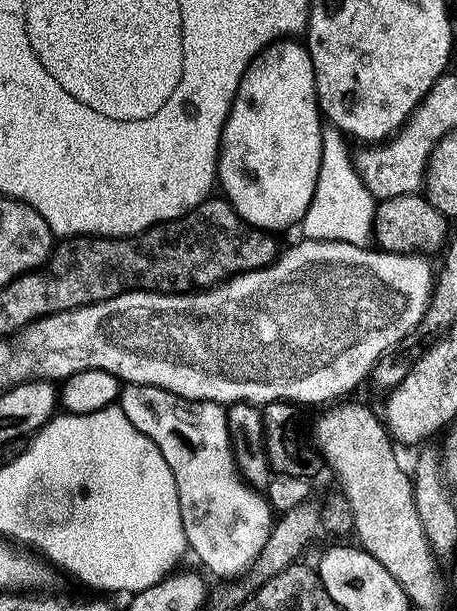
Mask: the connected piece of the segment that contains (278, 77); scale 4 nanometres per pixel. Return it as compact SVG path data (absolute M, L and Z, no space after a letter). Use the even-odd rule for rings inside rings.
M282 38L274 40L268 48L264 48L249 63L249 69L242 74L241 81L237 87L237 93L233 99L233 105L229 111L229 117L225 120L225 129L221 131L221 150L217 153L217 179L216 183L222 188L224 199L239 215L249 224L253 224L257 228L266 230L278 230L277 228L289 228L300 225L307 214L308 207L311 205L312 196L315 194L316 178L319 176L320 168L320 150L321 150L321 125L323 117L321 109L317 106L317 83L315 82L315 74L313 73L313 63L309 57L308 47L304 43L298 42L293 38Z

